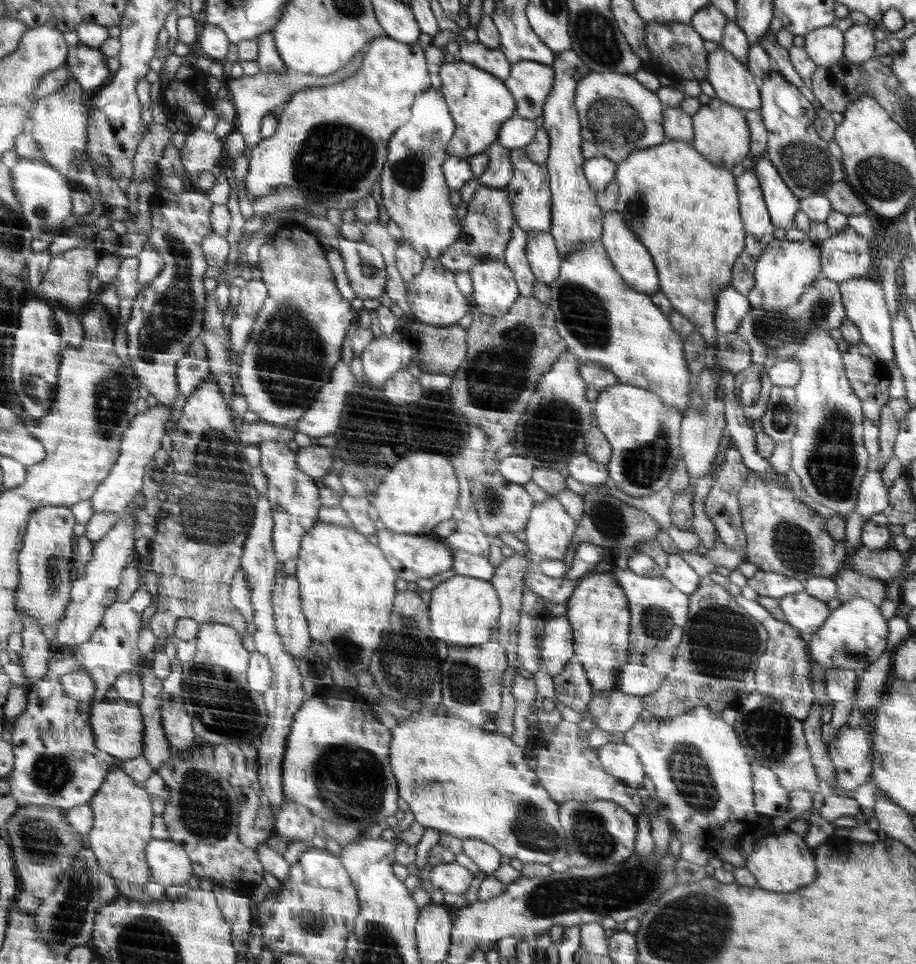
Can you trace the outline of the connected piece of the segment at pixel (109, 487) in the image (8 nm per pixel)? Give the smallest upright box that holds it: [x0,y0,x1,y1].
[89,404,172,514]

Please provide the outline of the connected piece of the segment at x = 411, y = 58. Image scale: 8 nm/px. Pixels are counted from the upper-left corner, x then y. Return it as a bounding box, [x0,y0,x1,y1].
[244,36,430,210]

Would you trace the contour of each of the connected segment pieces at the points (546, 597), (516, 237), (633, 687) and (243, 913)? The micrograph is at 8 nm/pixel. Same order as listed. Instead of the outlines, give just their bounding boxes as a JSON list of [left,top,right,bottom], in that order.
[[523,568,581,605],[504,228,537,297],[614,662,668,697],[213,887,252,944]]

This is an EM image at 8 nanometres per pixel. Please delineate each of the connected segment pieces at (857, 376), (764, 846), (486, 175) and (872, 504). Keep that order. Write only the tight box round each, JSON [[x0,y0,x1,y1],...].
[[844,343,890,425],[746,831,816,892],[479,142,512,188],[857,470,889,520]]

